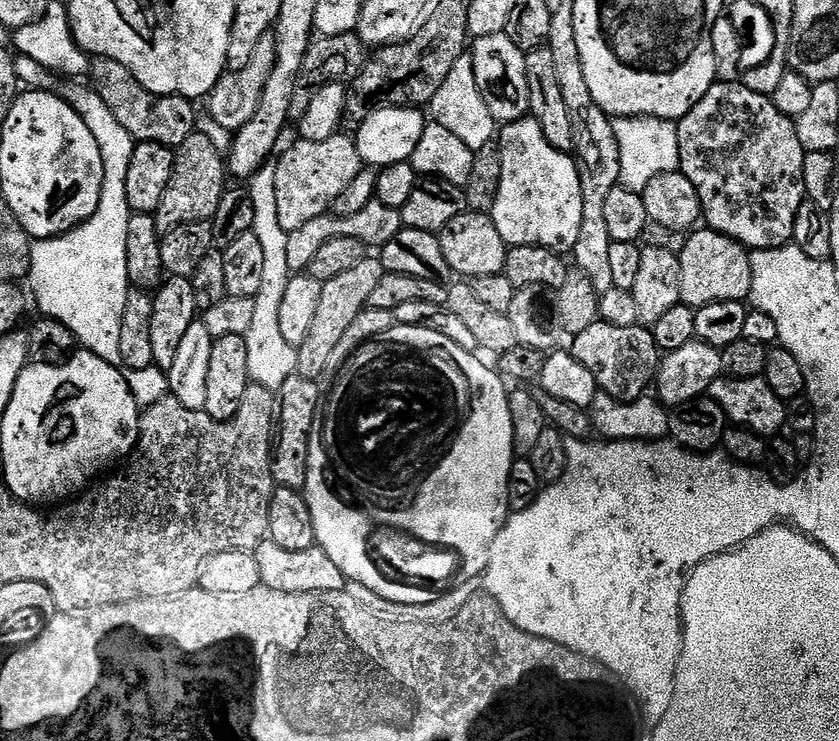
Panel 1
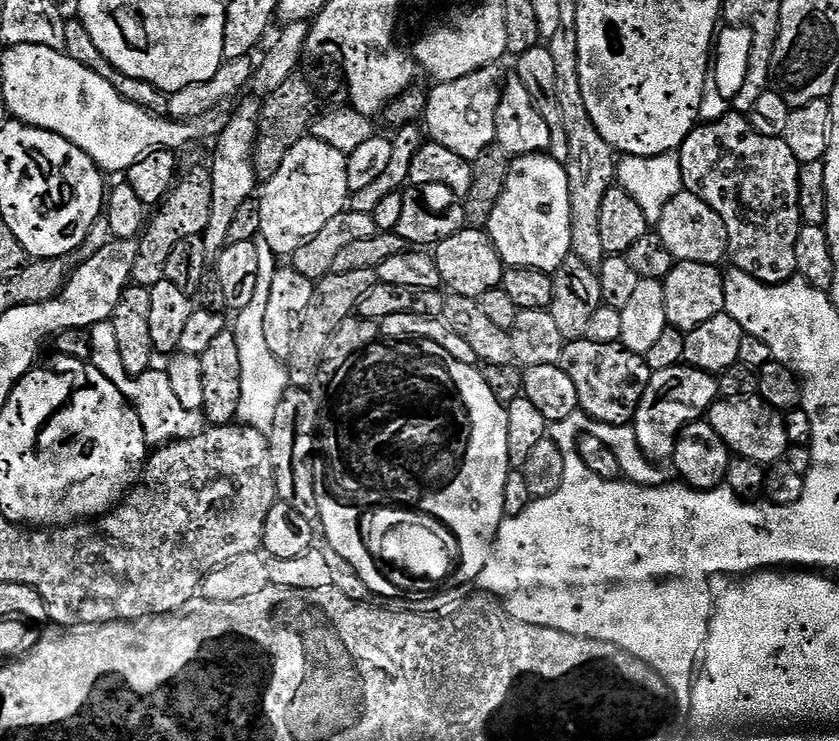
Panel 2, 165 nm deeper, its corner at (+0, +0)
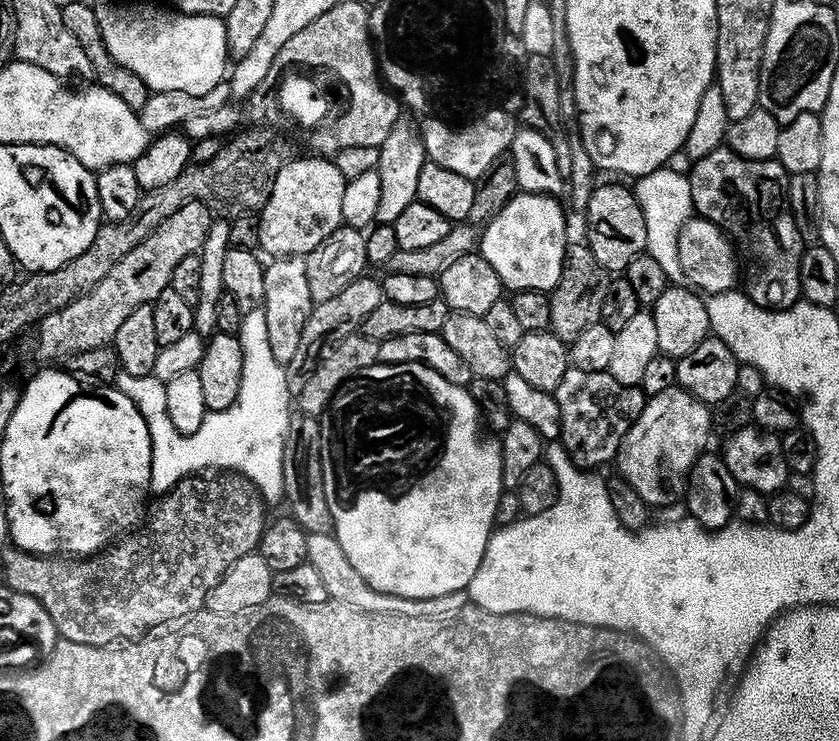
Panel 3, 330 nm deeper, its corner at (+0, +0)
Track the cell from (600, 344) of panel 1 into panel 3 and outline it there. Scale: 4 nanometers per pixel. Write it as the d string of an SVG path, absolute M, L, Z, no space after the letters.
M575 366L569 367L554 395L562 410L560 440L577 468L585 470L599 469L599 464L613 463L619 457L622 442L646 403L642 387L618 382L611 371L587 372Z

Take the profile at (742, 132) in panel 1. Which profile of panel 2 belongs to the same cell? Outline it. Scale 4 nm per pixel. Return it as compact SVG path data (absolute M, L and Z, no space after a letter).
M731 110L716 121L697 123L689 136L682 142L682 146L678 149L678 155L680 157L680 165L682 166L683 191L702 198L702 202L706 202L706 206L710 206L716 211L718 218L722 218L722 222L726 226L726 234L728 235L728 256L730 260L737 264L737 269L740 272L745 272L754 278L758 278L763 284L781 284L793 279L797 275L794 246L798 242L798 234L802 227L800 203L798 202L798 178L800 177L801 163L794 158L794 153L790 151L790 146L786 146L783 138L760 134L752 125L751 119L747 115Z

